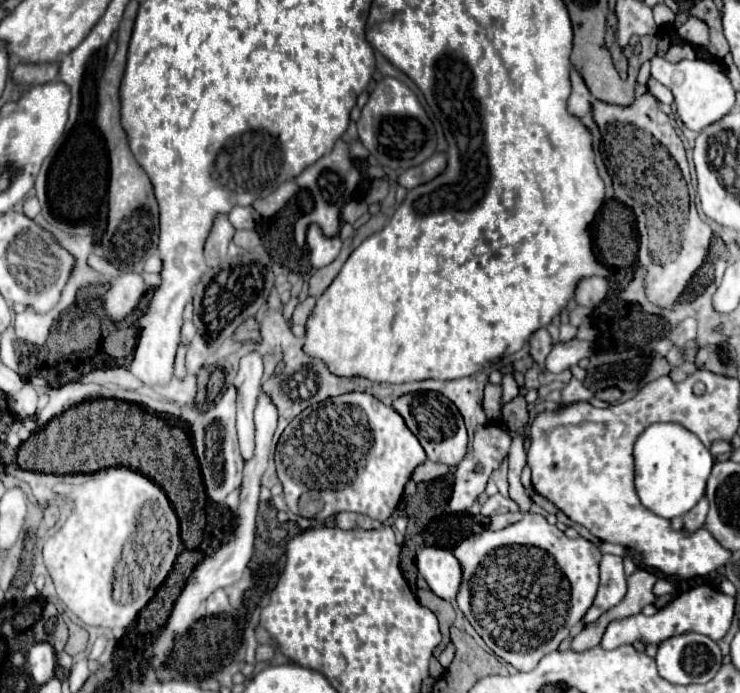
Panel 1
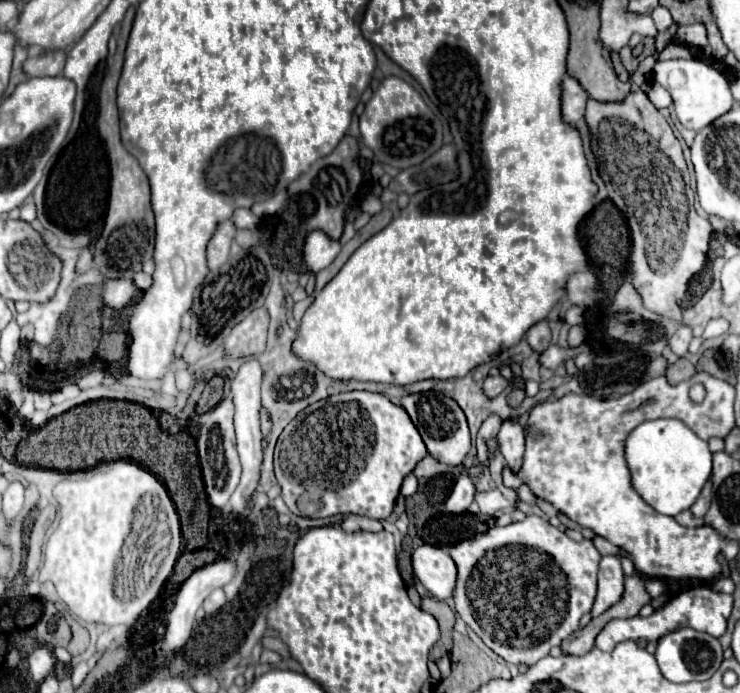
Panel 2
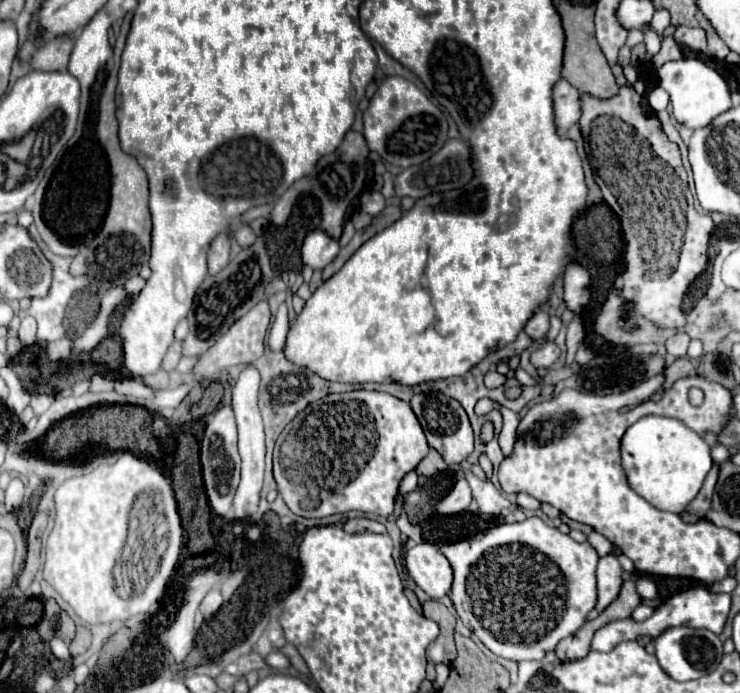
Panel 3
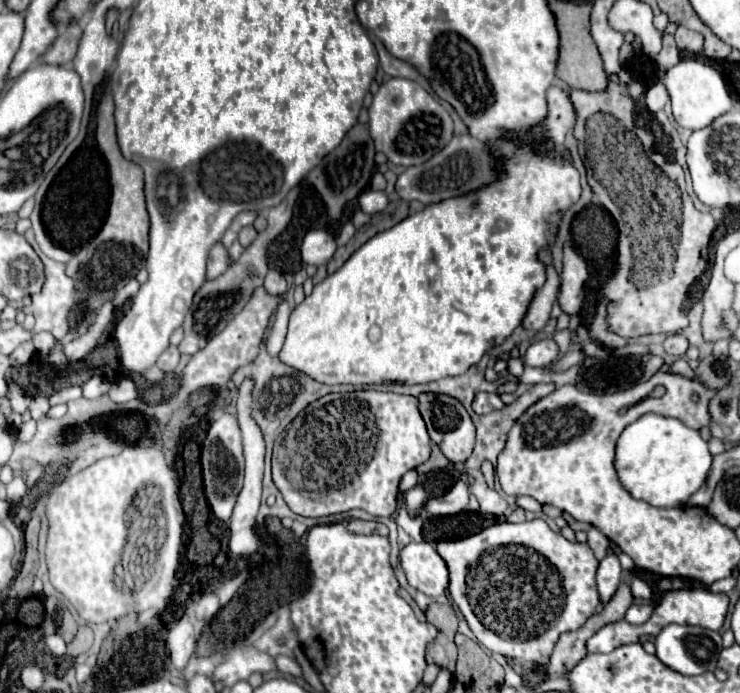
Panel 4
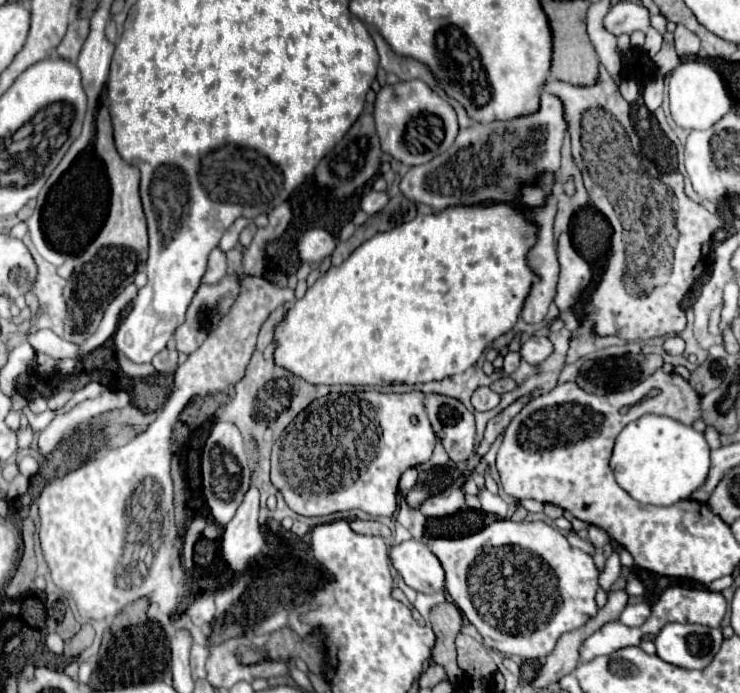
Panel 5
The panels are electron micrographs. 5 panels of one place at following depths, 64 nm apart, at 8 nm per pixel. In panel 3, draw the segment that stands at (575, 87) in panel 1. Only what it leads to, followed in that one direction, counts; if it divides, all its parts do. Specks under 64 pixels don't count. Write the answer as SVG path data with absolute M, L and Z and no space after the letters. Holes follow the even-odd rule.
M562 78L552 88L552 102L558 136L566 136L568 128L580 120L580 92Z

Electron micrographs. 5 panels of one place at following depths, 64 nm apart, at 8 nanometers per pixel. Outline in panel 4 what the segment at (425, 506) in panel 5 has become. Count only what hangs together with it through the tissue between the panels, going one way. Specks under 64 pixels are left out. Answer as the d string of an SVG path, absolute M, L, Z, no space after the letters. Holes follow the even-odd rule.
M460 480L444 496L428 500L424 504L424 510L434 514L434 516L452 516L452 514L458 514L458 512L466 510L466 506L468 506L468 488Z

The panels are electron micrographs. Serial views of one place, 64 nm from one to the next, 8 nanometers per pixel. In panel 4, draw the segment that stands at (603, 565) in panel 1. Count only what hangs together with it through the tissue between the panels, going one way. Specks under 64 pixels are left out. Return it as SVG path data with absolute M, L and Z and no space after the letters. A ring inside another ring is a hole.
M616 554L606 556L606 558L600 562L598 574L596 574L598 592L600 592L600 598L602 598L604 604L614 596L614 592L616 592L616 588L618 588L618 584L620 584L620 576L622 576L622 568L620 568L618 556L616 556Z

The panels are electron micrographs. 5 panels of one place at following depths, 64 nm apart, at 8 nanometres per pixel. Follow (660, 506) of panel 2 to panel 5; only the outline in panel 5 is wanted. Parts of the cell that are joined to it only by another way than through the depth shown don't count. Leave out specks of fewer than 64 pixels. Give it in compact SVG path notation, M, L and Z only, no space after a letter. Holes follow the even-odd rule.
M644 414L624 426L616 438L610 458L616 482L638 502L654 506L672 506L698 490L710 468L710 448L700 432L668 416Z

